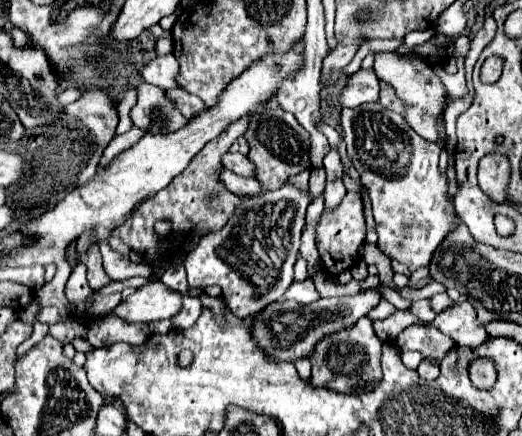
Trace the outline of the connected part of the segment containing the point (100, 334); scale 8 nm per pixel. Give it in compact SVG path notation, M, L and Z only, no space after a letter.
M117 316L108 317L102 322L90 322L86 340L92 346L110 346L114 342L128 342L140 346L150 338L150 330L145 323L127 323Z

